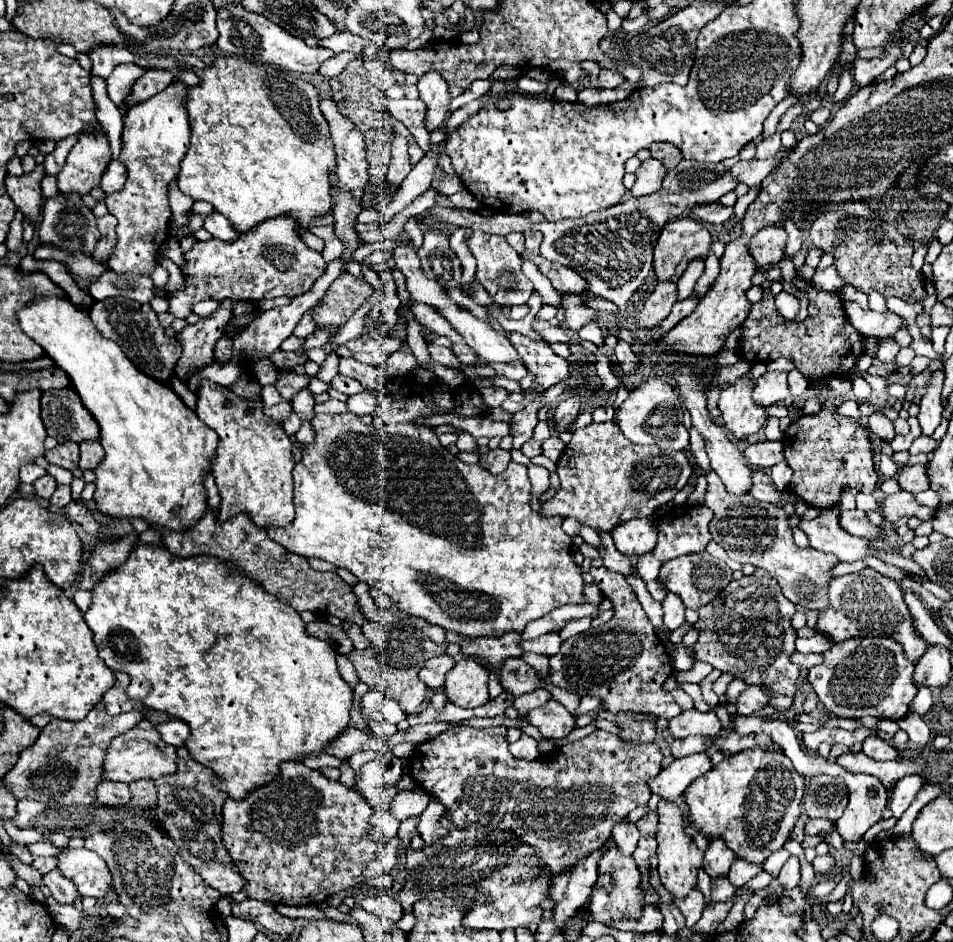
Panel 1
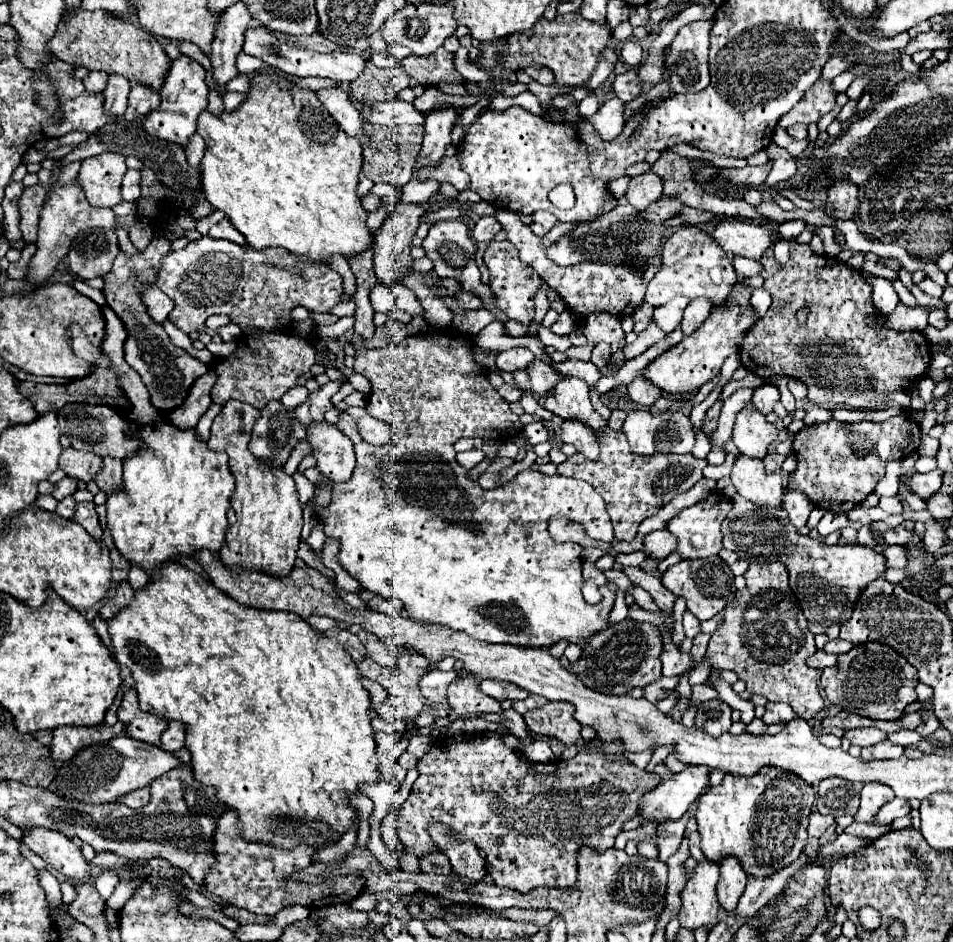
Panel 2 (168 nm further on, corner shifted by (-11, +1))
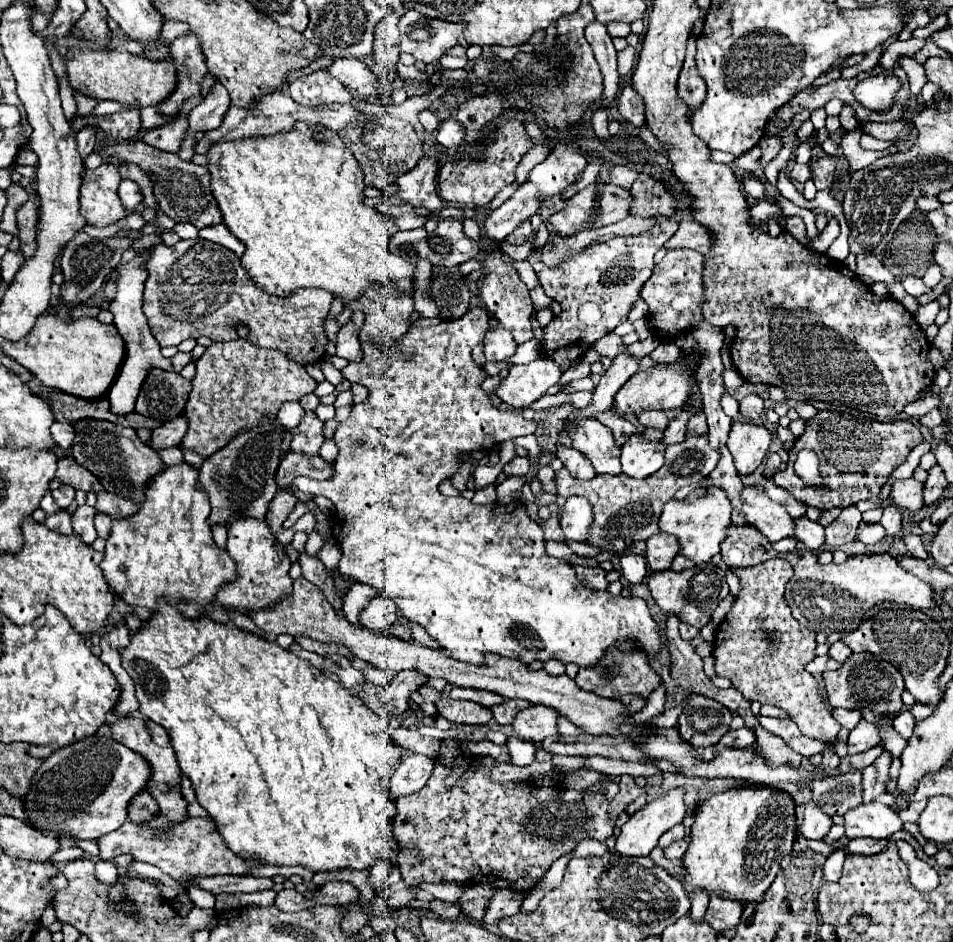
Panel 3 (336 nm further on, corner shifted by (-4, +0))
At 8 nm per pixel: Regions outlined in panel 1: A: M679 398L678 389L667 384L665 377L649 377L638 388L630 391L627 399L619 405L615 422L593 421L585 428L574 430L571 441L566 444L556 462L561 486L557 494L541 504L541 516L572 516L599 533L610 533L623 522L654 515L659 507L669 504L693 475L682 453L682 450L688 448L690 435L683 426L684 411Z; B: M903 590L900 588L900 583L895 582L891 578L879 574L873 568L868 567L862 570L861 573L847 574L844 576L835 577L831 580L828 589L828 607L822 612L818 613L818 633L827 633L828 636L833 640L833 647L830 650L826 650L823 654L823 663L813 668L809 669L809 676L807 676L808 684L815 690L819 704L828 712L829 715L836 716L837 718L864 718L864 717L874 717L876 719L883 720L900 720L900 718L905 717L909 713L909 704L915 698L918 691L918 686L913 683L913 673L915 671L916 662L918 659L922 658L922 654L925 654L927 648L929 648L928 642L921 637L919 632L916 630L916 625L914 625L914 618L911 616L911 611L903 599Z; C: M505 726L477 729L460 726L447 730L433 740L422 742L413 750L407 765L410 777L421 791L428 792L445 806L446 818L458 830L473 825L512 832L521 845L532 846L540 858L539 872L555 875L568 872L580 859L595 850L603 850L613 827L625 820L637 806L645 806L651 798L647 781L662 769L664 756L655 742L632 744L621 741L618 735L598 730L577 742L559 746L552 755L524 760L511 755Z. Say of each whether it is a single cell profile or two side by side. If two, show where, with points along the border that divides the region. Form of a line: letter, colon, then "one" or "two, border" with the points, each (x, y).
A: two, border (615, 422), (620, 431), (634, 444), (654, 444), (663, 449), (679, 450), (681, 452)
B: two, border (833, 643), (854, 636), (892, 637), (900, 643), (904, 655), (914, 665)
C: one

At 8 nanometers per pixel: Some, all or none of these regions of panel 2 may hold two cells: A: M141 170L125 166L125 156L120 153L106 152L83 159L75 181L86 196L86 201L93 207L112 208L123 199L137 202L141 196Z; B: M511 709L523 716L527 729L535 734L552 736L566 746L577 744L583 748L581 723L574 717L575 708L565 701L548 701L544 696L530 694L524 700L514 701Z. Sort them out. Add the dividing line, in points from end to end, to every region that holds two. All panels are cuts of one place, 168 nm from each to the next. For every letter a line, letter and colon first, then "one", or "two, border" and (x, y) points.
A: two, border (128, 168), (123, 174), (120, 183), (122, 199)
B: two, border (548, 701), (539, 707), (533, 708), (523, 716)

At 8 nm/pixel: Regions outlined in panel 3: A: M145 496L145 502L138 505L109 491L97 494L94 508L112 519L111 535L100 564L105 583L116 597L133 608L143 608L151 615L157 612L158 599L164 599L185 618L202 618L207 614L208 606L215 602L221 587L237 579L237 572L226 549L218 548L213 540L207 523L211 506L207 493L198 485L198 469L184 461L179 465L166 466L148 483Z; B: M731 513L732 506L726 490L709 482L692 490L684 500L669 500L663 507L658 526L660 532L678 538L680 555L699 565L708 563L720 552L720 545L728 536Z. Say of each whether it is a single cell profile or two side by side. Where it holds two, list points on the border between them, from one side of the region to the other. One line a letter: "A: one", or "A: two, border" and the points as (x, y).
A: two, border (140, 505), (137, 511), (129, 517), (114, 517), (112, 519)
B: one

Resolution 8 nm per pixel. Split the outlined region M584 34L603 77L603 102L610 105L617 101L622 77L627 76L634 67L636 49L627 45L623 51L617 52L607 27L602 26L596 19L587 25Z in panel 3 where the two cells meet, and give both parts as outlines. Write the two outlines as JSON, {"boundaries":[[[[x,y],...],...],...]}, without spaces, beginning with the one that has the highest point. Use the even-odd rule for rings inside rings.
{"boundaries":[[[[596,19],[587,25],[584,34],[603,77],[603,102],[610,105],[617,101],[622,86],[622,78],[618,74],[618,52],[607,27],[602,26]]],[[[627,45],[627,47],[618,52],[618,74],[619,77],[627,76],[634,67],[634,61],[636,59],[636,49],[634,46]]]]}

